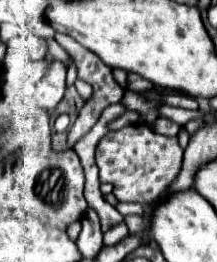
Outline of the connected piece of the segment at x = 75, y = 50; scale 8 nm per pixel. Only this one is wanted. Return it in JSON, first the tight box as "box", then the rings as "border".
{"box":[54,33,124,145],"border":[[[56,33],[54,39],[74,59],[74,65],[78,69],[78,79],[90,83],[94,89],[92,99],[86,101],[86,105],[82,107],[82,113],[78,115],[78,121],[70,127],[70,145],[74,145],[74,141],[78,141],[78,137],[82,137],[82,133],[86,133],[86,129],[94,125],[94,121],[98,119],[98,113],[102,113],[106,105],[118,103],[122,99],[124,89],[114,81],[112,69],[106,63],[98,61],[94,53],[90,53],[88,49],[82,49],[78,41],[60,33]]]}

